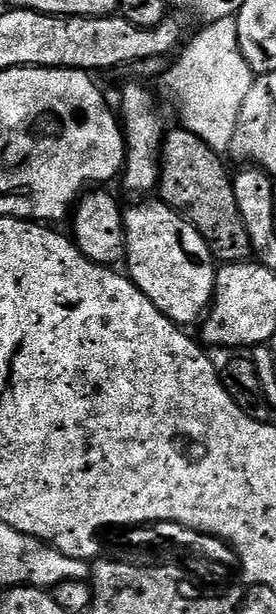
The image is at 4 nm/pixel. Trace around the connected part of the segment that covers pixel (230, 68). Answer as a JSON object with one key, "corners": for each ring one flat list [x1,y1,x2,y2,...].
{"corners":[[229,17,211,21,189,41,190,38,177,54,178,62,165,70,170,97,182,116,181,128,204,139,214,153,229,154,232,135,240,119,240,107,244,107,244,99,248,99,248,91,252,91,256,76,240,51,237,20]]}

